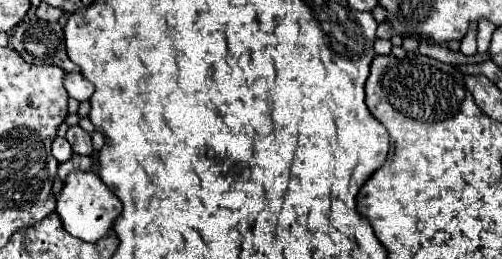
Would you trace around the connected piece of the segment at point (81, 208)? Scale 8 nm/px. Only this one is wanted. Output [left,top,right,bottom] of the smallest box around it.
[56,171,122,243]

